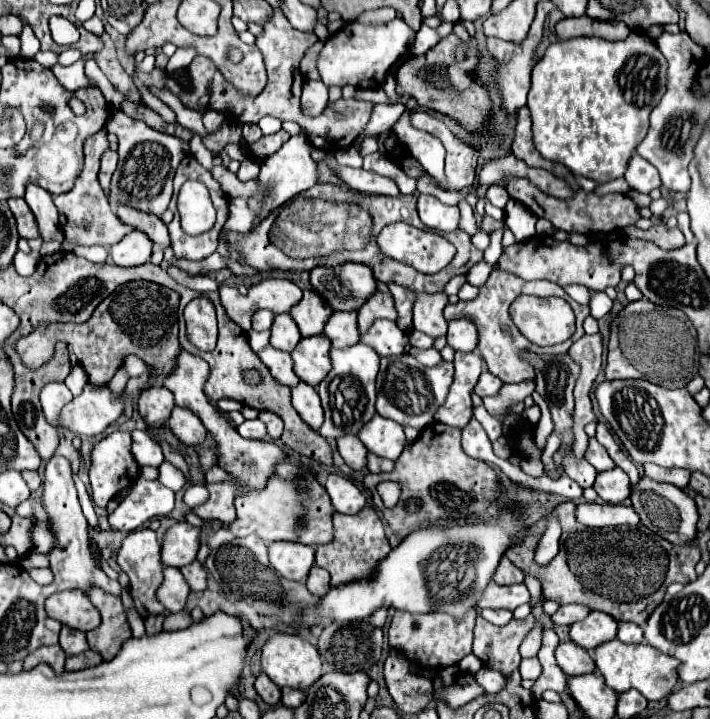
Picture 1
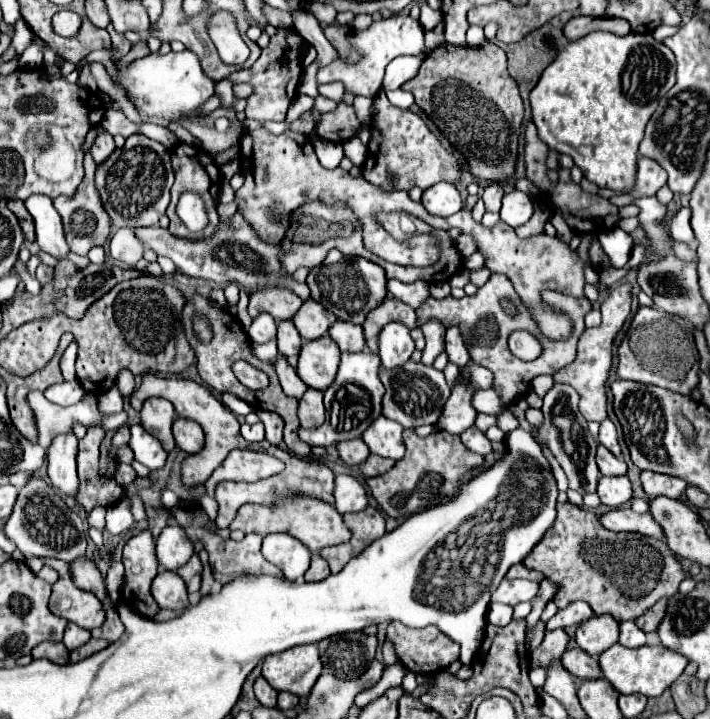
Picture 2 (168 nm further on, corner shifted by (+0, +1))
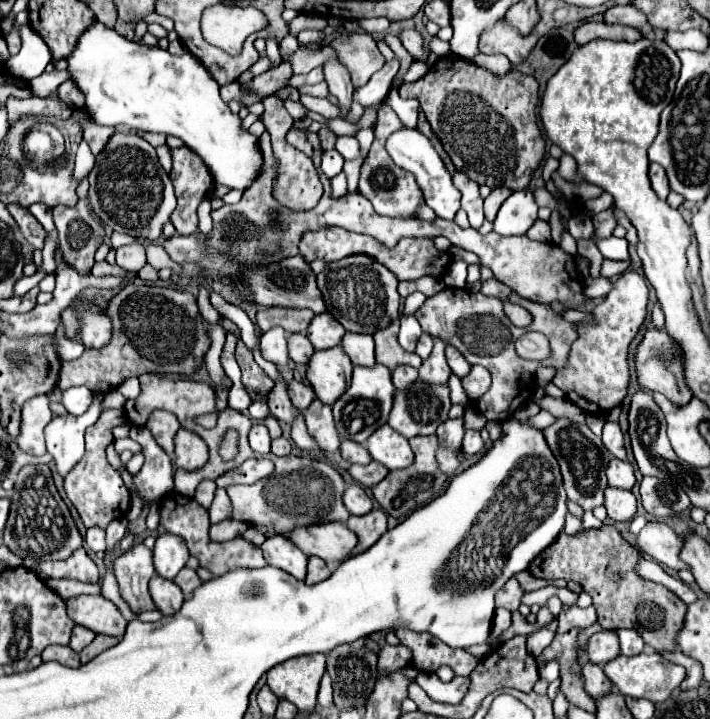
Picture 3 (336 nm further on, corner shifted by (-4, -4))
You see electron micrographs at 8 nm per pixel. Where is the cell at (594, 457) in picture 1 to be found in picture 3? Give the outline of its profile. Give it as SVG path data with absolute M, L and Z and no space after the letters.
M611 459L609 467L607 467L607 479L609 479L611 487L631 491L633 485L635 485L635 475L633 475L631 463L629 461L619 461L619 459Z

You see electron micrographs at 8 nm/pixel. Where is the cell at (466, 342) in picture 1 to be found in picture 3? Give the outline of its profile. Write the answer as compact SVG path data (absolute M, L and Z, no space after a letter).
M447 345L447 349L445 349L445 359L447 359L451 371L453 371L457 377L461 377L461 379L463 379L463 377L469 373L469 369L471 369L471 365L465 361L465 357L463 357L461 353L457 353L455 347L451 347L451 345Z

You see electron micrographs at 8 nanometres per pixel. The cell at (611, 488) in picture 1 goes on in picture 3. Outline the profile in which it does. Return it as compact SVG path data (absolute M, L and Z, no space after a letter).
M607 487L605 489L605 509L611 521L631 521L637 511L637 499L631 491Z

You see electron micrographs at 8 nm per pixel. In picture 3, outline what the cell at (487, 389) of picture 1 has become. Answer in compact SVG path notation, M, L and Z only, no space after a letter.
M473 365L471 367L471 373L467 377L461 379L463 381L463 387L465 387L465 393L471 401L477 401L487 389L489 389L489 383L491 383L491 375L485 367L479 367L479 365Z

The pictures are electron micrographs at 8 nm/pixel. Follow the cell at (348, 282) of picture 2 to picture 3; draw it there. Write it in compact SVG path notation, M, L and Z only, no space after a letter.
M349 255L333 261L323 273L317 275L317 285L327 303L327 311L345 327L349 333L373 335L385 329L399 317L399 293L397 277L369 255Z

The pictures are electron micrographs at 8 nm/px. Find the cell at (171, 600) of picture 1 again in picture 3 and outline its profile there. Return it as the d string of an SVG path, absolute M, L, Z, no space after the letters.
M155 575L149 581L149 593L153 597L155 607L163 613L163 615L173 615L181 609L183 605L183 591L169 579L163 579L159 575Z

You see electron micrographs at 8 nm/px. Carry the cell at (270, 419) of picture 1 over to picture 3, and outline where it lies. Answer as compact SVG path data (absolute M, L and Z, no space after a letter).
M279 437L271 443L271 453L275 453L277 457L283 457L283 455L289 455L291 451L291 443L285 439L285 437Z

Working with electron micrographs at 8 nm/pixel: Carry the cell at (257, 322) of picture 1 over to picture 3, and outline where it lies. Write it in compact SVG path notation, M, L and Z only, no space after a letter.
M273 327L261 335L261 355L277 367L285 367L289 363L287 337L281 327Z

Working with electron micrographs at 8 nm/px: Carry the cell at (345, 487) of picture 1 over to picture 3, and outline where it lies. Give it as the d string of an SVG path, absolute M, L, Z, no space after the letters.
M353 483L353 485L347 487L347 491L343 495L343 503L345 503L345 507L349 509L351 515L365 515L373 507L371 499L367 497L367 493L357 483Z

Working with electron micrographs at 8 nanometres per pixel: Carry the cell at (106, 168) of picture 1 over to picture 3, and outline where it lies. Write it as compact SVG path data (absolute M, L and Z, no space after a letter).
M73 109L73 117L77 117L77 119L81 121L83 139L89 143L93 155L99 155L101 149L105 147L105 143L109 141L109 137L115 133L115 129L113 129L113 127L103 127L103 125L93 123L85 109Z

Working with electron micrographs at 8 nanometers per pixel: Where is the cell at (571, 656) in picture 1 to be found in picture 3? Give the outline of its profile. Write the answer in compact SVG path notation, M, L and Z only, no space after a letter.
M587 661L581 669L581 675L583 675L583 681L585 681L585 691L593 697L593 699L599 699L601 695L607 695L611 693L613 689L613 683L609 681L609 677L603 673L603 669L591 661Z

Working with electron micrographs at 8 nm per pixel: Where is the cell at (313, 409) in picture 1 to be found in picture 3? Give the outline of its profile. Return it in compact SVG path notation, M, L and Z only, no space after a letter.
M315 399L315 401L307 407L307 411L305 411L303 415L305 415L305 421L307 421L309 435L317 441L319 449L321 449L321 451L335 453L335 451L339 449L341 441L339 441L335 423L333 423L331 407L325 405L325 403L321 403L319 399Z

